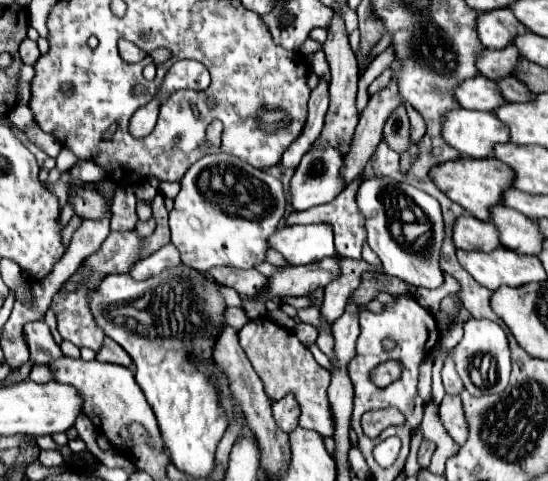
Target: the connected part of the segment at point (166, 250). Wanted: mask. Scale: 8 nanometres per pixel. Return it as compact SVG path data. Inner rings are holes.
M167 244L163 248L159 248L153 256L137 262L129 274L133 280L145 280L151 276L159 276L159 272L163 270L171 270L181 264L179 252L173 248L173 244Z

